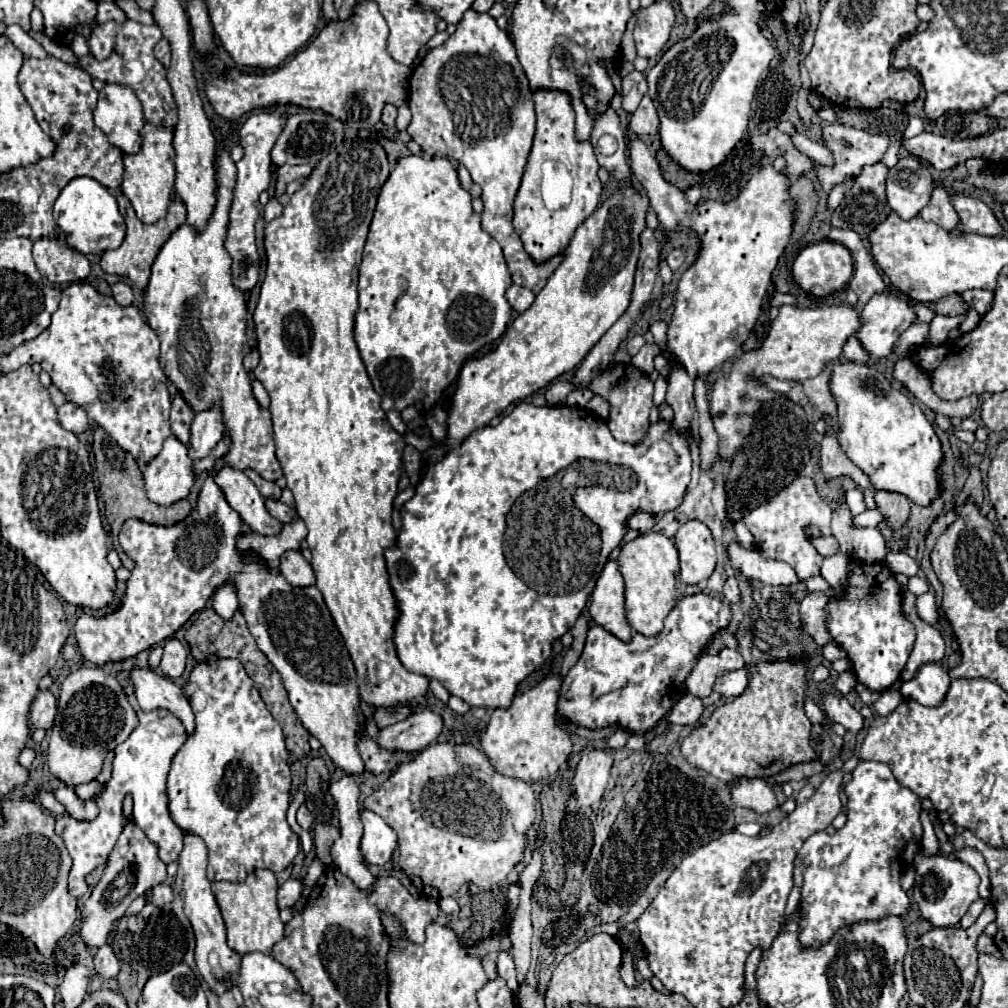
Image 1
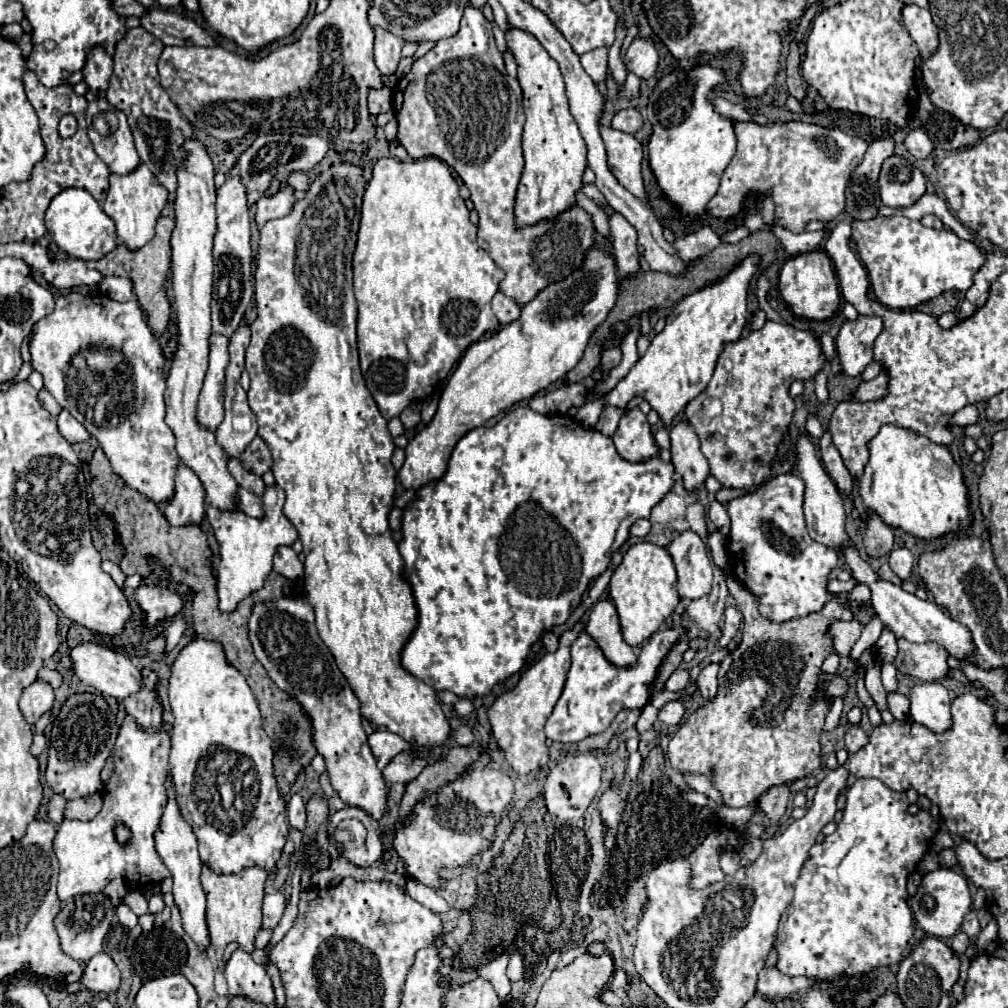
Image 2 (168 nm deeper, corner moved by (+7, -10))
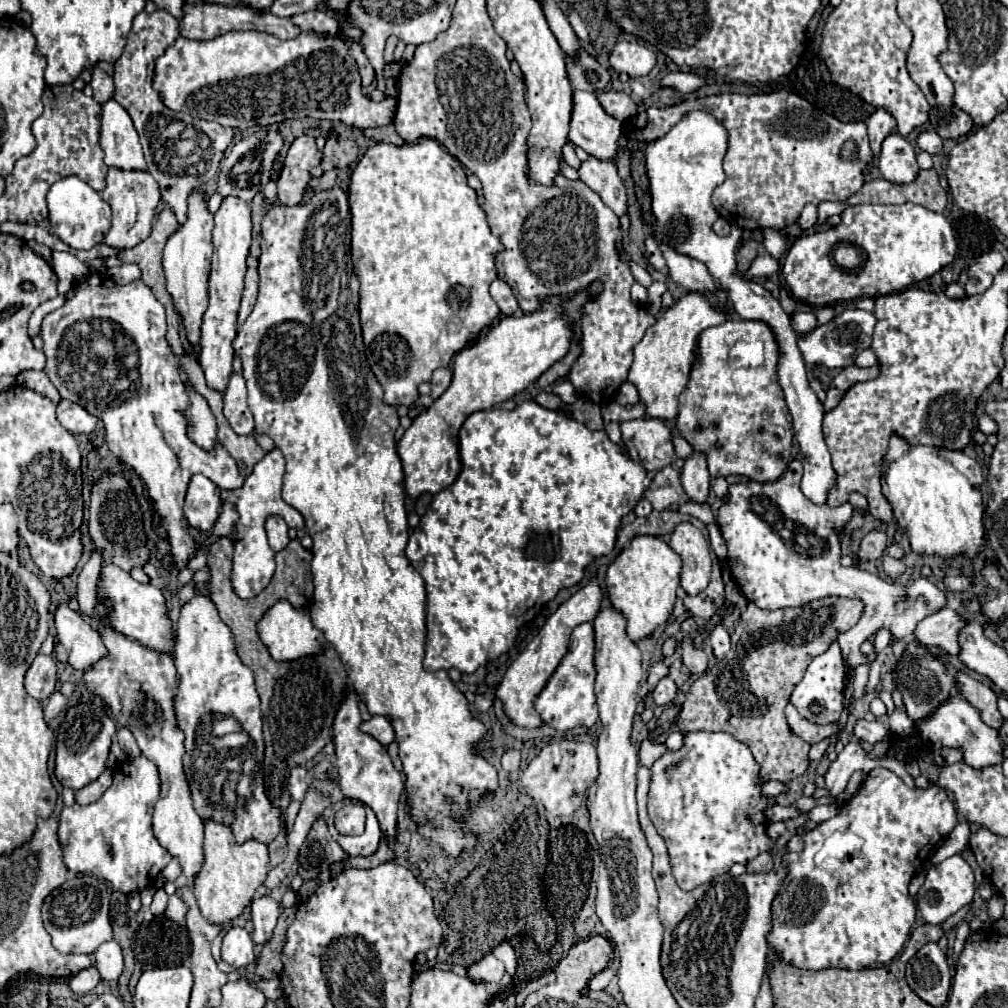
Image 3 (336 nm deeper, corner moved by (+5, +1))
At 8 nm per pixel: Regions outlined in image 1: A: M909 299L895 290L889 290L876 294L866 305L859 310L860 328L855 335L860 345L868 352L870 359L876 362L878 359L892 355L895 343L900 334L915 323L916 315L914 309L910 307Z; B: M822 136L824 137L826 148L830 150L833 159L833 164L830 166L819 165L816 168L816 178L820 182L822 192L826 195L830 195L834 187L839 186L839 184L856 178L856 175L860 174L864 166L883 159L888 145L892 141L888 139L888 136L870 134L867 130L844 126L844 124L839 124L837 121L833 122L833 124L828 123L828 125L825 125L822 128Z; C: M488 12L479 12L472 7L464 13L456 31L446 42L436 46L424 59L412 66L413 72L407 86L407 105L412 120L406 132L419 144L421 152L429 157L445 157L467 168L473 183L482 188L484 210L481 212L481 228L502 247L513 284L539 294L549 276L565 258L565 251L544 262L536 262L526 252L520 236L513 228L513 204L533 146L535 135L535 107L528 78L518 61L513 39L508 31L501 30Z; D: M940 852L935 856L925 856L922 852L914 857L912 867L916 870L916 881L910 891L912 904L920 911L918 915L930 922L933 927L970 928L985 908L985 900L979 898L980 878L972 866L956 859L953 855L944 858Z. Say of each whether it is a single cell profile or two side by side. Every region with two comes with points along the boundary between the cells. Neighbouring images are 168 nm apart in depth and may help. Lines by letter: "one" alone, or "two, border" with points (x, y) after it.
A: one
B: one
C: one
D: two, border (978, 898), (963, 914), (958, 925)

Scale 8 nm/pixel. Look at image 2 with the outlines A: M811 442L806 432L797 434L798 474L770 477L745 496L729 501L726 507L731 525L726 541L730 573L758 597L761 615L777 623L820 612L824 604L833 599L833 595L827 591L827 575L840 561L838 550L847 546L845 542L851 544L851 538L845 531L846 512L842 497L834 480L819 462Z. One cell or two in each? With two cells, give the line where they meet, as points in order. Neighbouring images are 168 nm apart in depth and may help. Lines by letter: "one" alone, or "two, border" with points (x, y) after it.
A: two, border (798, 473), (804, 484), (801, 510), (808, 535), (819, 543), (833, 546), (837, 550)

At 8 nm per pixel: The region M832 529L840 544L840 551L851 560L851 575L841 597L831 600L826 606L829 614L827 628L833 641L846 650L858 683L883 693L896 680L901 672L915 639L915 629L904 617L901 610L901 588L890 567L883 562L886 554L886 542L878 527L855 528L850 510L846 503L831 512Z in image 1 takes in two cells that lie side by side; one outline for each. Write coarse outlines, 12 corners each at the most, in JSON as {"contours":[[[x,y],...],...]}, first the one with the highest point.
{"contours":[[[846,503],[829,533],[850,560],[870,565],[888,552],[878,527],[855,528]],[[851,560],[827,628],[857,682],[901,679],[915,639],[883,561]]]}

